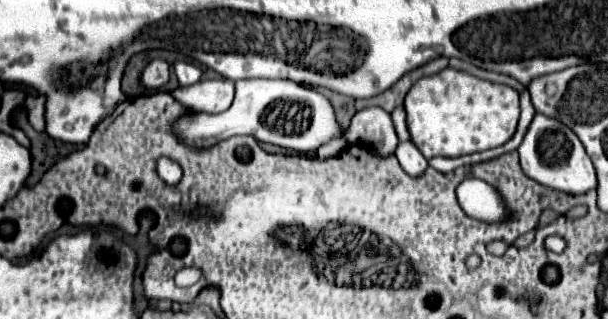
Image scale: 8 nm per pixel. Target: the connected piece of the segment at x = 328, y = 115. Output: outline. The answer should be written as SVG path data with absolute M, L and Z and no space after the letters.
M282 79L236 81L236 97L228 111L220 113L218 117L186 117L176 125L178 135L194 147L210 147L234 135L252 135L256 141L310 153L330 139L342 135L334 117L334 109L322 93Z

